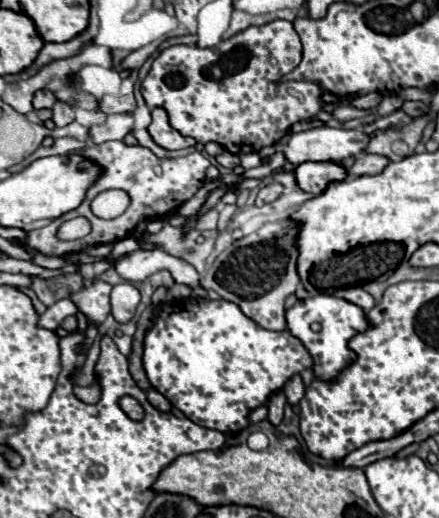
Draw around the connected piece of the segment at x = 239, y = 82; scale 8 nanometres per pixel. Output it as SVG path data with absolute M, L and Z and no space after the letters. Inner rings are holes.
M276 19L262 27L248 27L212 49L200 49L196 45L176 45L164 49L142 81L142 97L150 109L162 107L168 113L170 125L186 137L192 137L200 143L216 141L226 151L236 155L260 151L262 147L280 141L290 131L292 123L314 117L322 107L322 89L318 89L316 83L278 81L284 73L300 63L300 57L302 45L292 23Z

